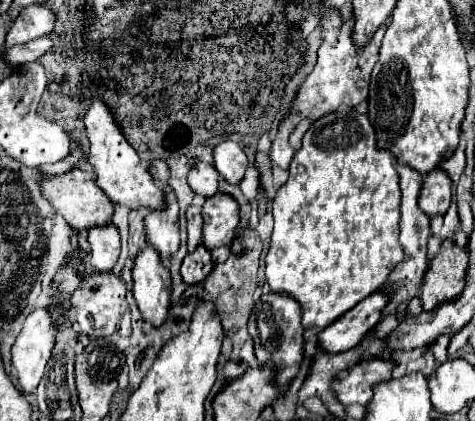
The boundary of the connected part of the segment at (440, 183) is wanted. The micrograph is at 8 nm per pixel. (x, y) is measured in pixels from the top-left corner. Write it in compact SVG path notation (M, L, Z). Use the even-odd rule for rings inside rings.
M435 168L425 176L423 190L419 196L419 206L427 216L445 214L451 204L451 178L445 170Z

